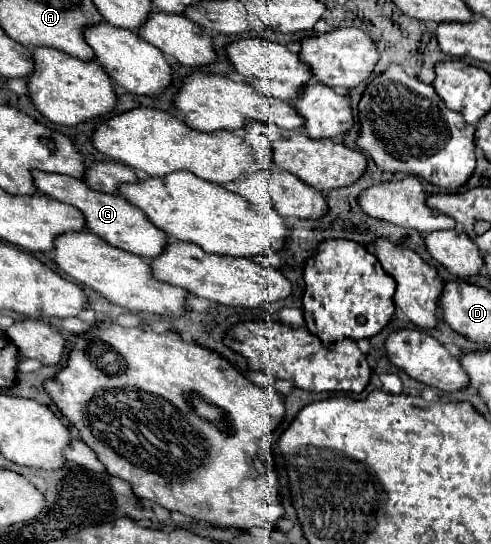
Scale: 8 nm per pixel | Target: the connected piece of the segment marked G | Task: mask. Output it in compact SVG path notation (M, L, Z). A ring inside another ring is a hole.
M32 170L32 178L34 178L34 186L50 196L56 198L60 202L68 202L70 206L78 208L84 216L84 224L86 230L100 236L104 242L112 244L114 248L138 254L142 258L154 258L158 256L160 250L164 250L168 238L162 230L158 230L146 216L142 210L138 210L136 206L132 206L124 196L120 194L106 194L106 192L96 192L90 190L84 180L76 180L72 176L64 176L64 174L46 174L42 170Z

